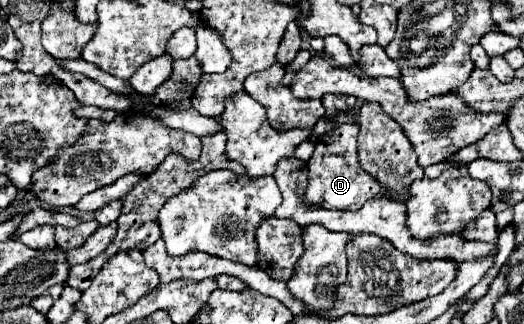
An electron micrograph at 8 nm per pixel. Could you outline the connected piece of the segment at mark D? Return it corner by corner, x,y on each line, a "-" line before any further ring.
343,122
335,130
321,136
315,144
315,152
307,162
309,168
309,186
305,192
307,204
323,206
327,210
357,210
369,198
379,192
379,184
359,166
357,162
357,136
359,128
355,124

